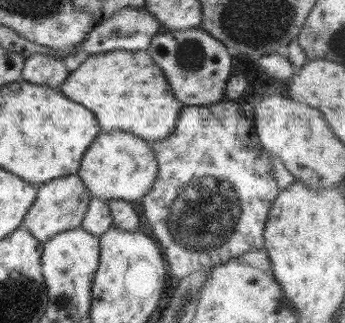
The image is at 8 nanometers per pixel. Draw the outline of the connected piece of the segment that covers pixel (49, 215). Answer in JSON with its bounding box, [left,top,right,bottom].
[20,175,92,244]

